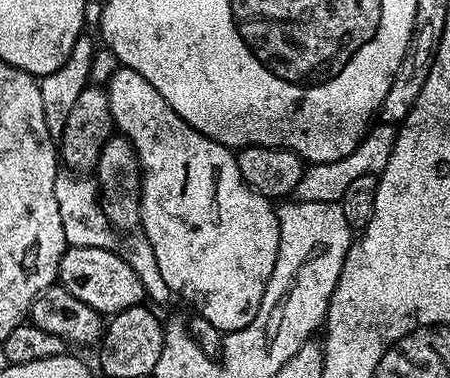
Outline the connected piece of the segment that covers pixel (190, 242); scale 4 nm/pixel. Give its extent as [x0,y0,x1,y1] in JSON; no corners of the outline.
[106,66,280,333]

